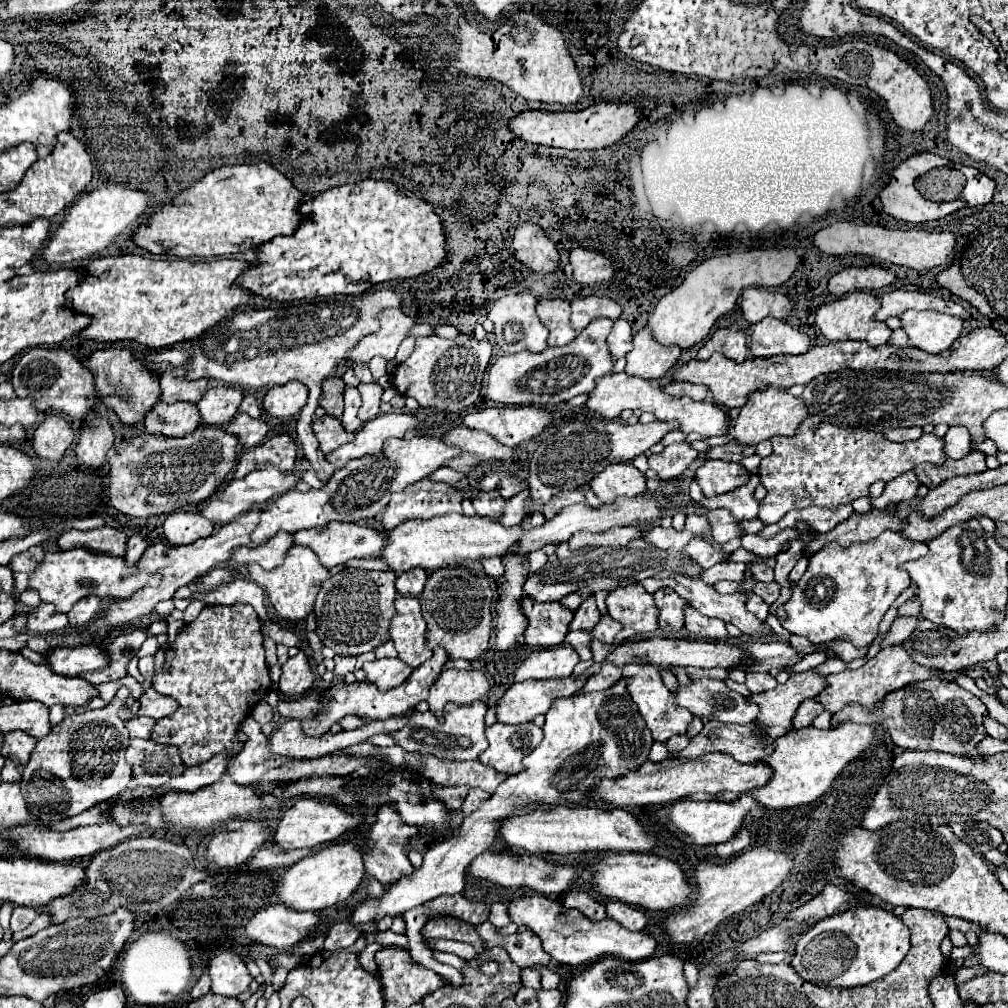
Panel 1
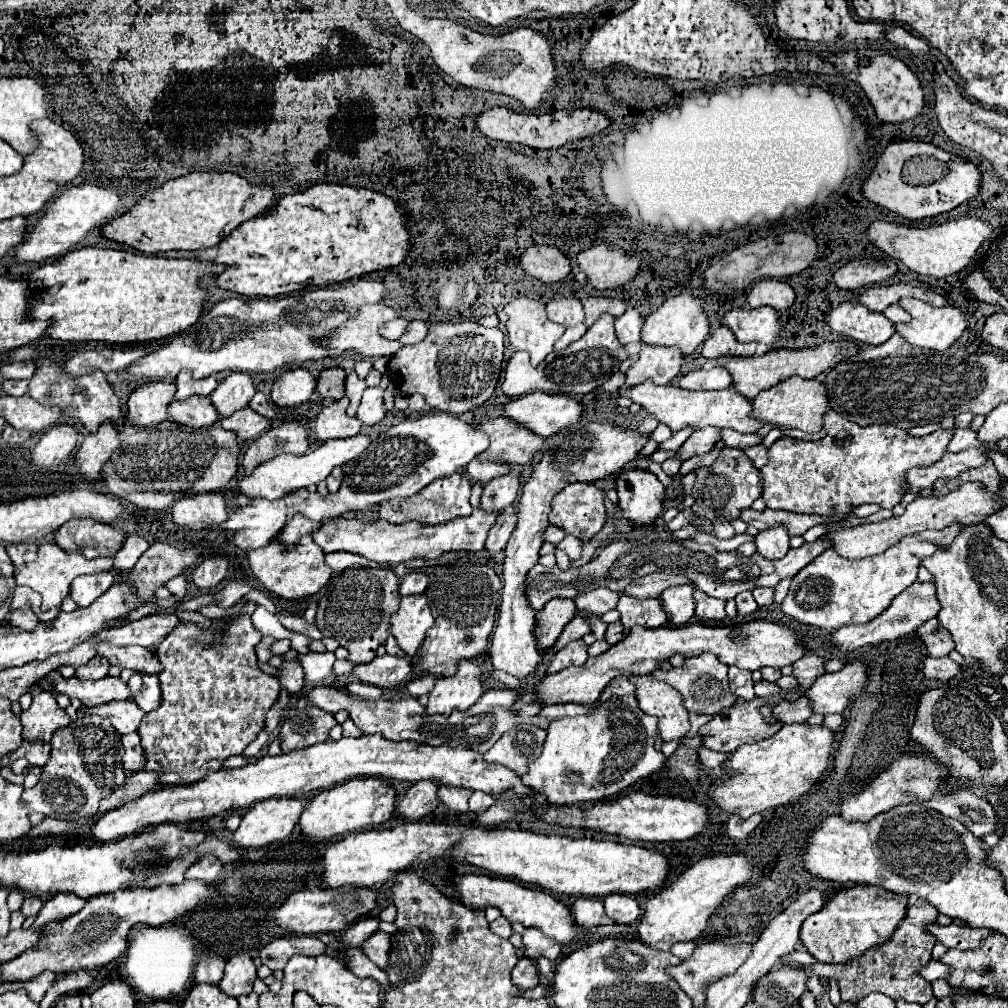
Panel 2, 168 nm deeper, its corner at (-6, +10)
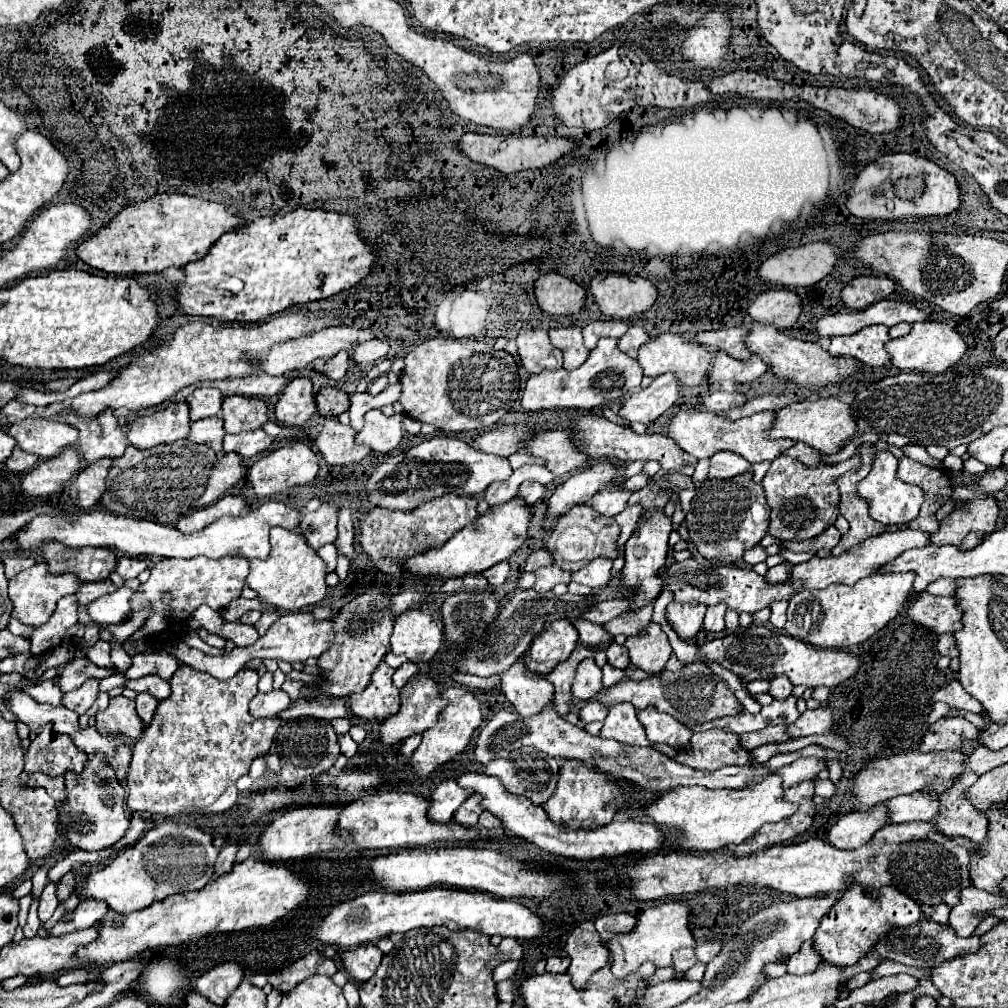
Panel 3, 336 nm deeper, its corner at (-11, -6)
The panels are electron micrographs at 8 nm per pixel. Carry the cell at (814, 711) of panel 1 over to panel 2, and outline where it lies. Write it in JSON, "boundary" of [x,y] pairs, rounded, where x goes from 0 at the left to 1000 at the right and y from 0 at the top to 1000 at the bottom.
{"boundary":[[[797,688],[789,696],[773,698],[767,704],[767,710],[773,712],[775,716],[779,716],[779,718],[791,718],[791,716],[801,716],[807,710],[807,704],[803,702],[803,692]]]}

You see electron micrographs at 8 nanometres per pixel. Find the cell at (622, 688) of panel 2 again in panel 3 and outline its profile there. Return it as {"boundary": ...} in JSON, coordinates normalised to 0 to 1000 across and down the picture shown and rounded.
{"boundary":[[[611,698],[605,702],[603,712],[599,714],[599,720],[595,724],[597,732],[607,732],[619,738],[627,740],[643,740],[639,722],[631,712],[631,702],[627,698]]]}

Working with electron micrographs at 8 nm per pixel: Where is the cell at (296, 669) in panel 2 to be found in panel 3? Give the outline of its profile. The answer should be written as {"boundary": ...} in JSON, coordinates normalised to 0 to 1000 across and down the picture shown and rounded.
{"boundary":[[[270,685],[266,688],[254,688],[248,694],[248,708],[252,712],[272,712],[276,706],[288,700],[288,690],[282,685]]]}

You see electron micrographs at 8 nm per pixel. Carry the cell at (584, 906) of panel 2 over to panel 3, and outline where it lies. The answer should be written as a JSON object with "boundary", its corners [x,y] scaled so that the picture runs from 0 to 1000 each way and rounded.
{"boundary":[[[577,915],[562,935],[562,944],[565,954],[565,968],[569,980],[581,980],[585,968],[603,956],[605,944],[595,933],[589,915]]]}

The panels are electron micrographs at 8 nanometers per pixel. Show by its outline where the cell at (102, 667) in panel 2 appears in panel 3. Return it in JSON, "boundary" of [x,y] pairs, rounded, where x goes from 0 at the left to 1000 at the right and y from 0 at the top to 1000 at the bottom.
{"boundary":[[[85,675],[79,683],[71,685],[71,687],[65,687],[62,690],[62,700],[77,706],[77,710],[85,708],[85,704],[93,698],[95,690],[97,690],[97,677],[99,675]]]}

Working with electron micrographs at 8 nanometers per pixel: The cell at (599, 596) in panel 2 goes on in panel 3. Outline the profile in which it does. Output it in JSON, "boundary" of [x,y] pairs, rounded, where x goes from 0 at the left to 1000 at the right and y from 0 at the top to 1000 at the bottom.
{"boundary":[[[643,599],[637,605],[625,605],[621,609],[615,609],[613,613],[605,615],[603,619],[599,619],[599,625],[607,631],[613,629],[621,629],[621,631],[633,631],[635,627],[639,627],[643,623],[643,619],[647,617],[647,603],[649,599]]]}

